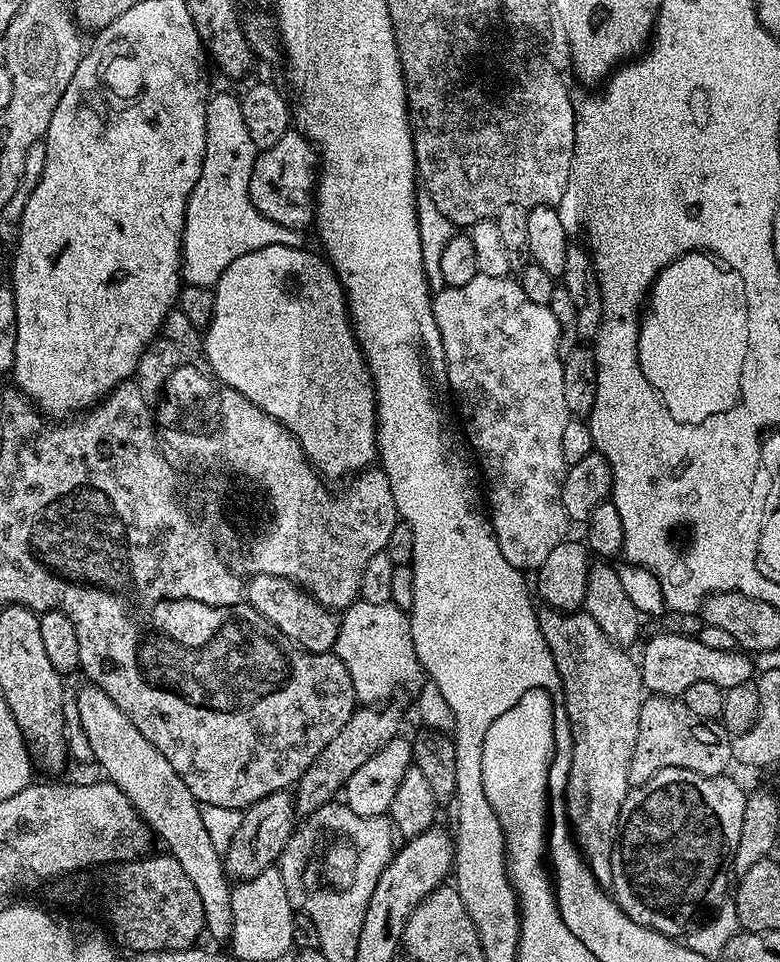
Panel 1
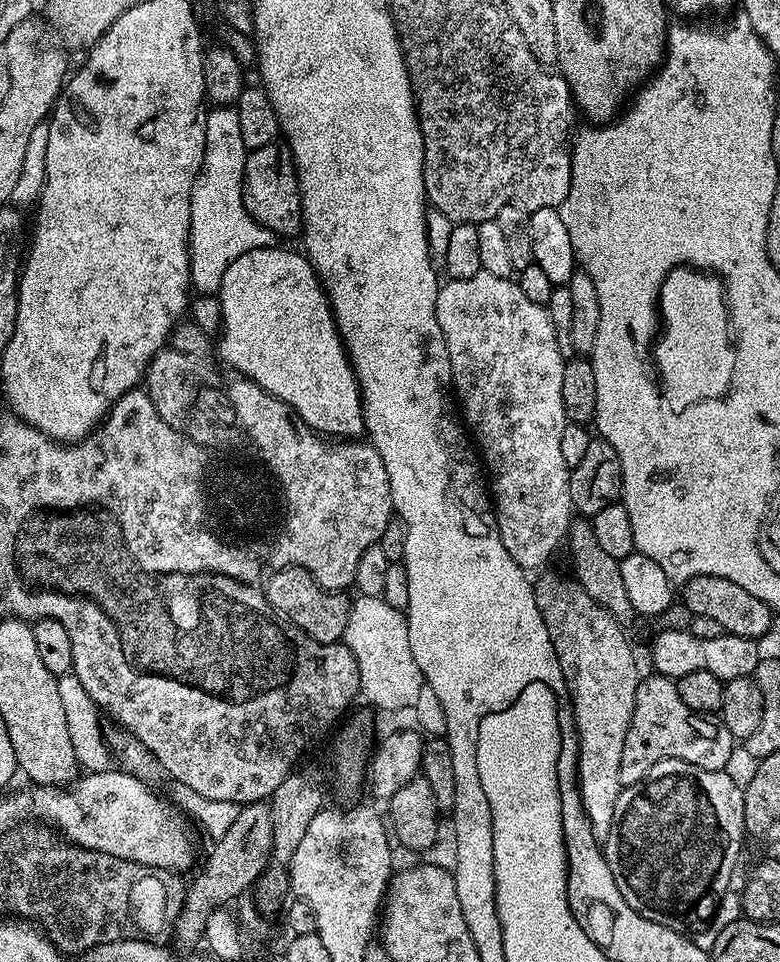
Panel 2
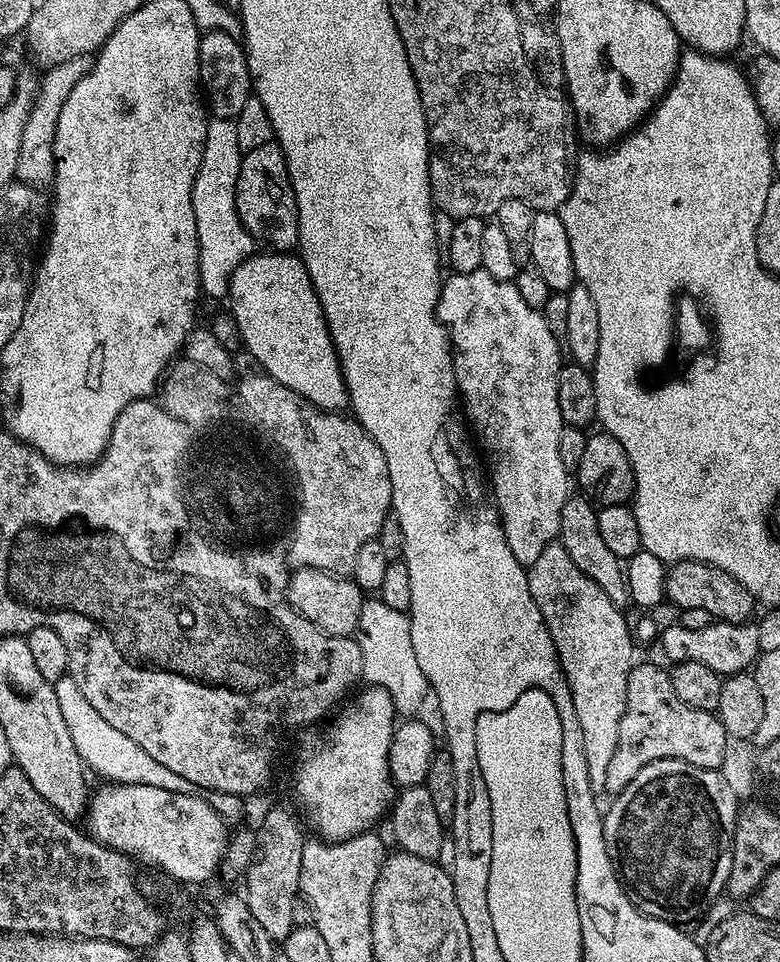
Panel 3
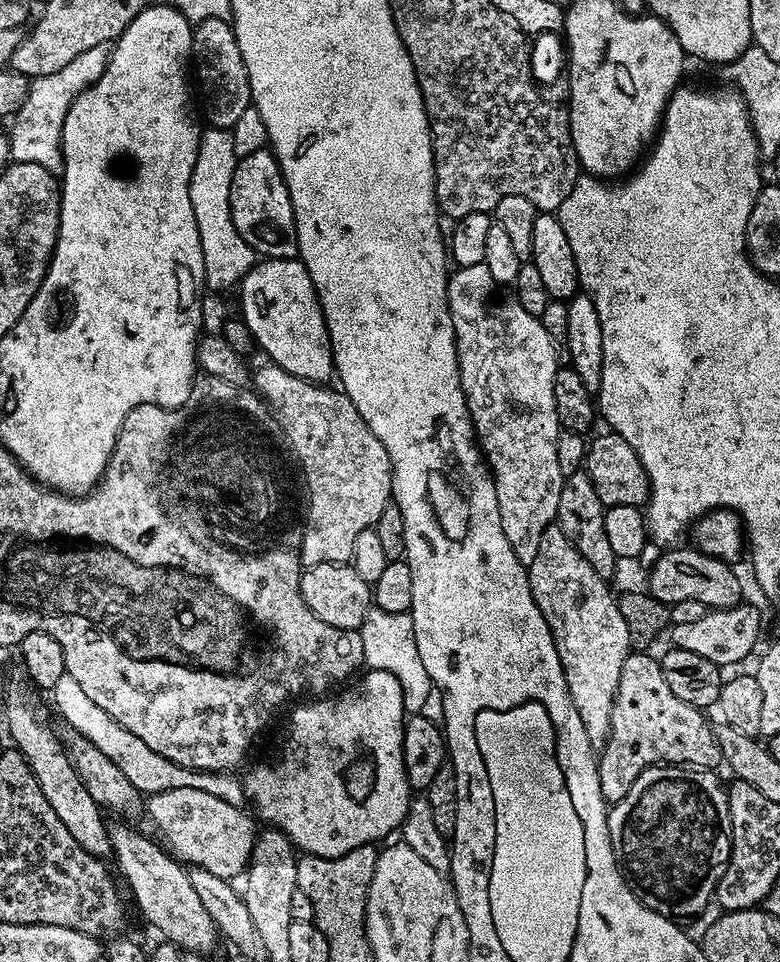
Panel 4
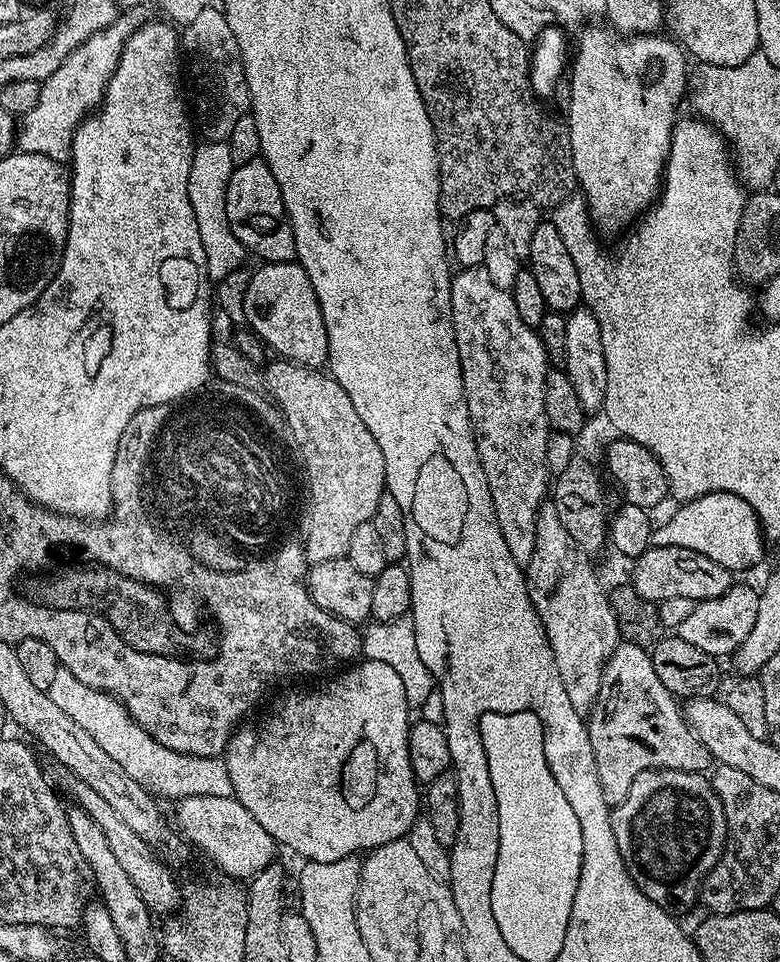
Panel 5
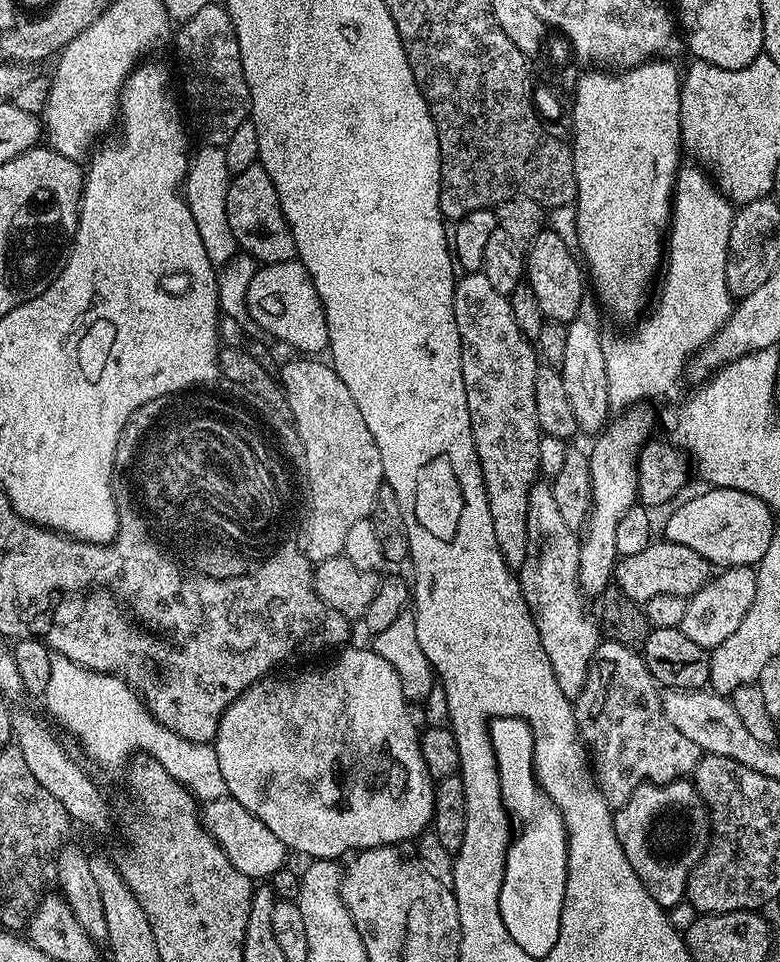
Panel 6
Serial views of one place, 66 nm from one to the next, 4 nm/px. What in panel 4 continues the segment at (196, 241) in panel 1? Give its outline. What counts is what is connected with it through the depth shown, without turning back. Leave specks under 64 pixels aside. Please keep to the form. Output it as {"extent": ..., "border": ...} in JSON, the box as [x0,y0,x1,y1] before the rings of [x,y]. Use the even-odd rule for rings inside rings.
{"extent":[190,126,258,293],"border":[[[208,126],[201,131],[198,162],[190,174],[190,206],[194,206],[194,222],[198,222],[198,238],[202,238],[204,286],[209,293],[235,289],[258,262],[256,251],[234,230],[230,218],[230,178],[234,178],[237,159],[229,129]]]}

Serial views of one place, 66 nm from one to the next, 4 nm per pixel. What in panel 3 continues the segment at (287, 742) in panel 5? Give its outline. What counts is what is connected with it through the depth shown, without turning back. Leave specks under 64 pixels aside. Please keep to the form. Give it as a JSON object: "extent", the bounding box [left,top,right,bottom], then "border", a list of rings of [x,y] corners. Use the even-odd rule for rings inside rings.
{"extent":[296,686,398,842],"border":[[[371,686],[365,689],[365,692],[357,691],[343,705],[345,708],[341,707],[331,717],[332,725],[328,729],[312,726],[299,733],[300,745],[296,748],[296,796],[316,831],[313,833],[325,842],[348,840],[360,832],[369,831],[373,827],[372,823],[392,807],[394,783],[388,770],[388,751],[398,713],[386,690]]]}

